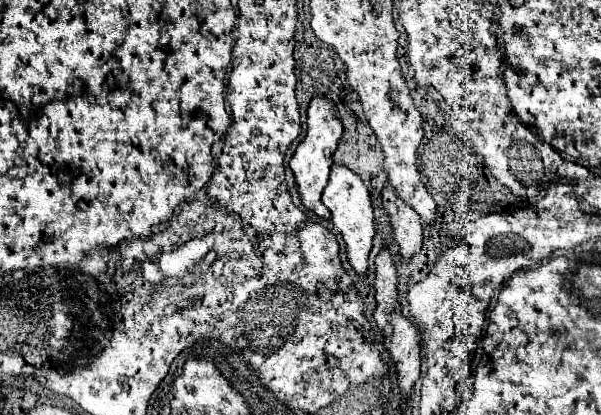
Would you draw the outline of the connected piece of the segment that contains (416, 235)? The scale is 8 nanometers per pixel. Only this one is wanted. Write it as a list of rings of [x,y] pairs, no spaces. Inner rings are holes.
[[[390,185],[382,189],[382,203],[390,217],[390,225],[394,229],[394,241],[400,247],[400,257],[410,259],[422,247],[422,221],[412,207],[400,201]]]

